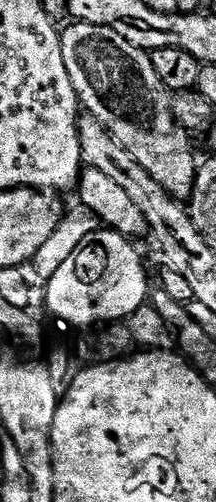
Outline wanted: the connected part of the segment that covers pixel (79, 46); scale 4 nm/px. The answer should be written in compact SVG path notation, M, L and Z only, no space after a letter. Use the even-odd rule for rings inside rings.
M72 21L71 27L61 34L61 52L65 56L65 68L69 72L69 80L73 80L73 88L79 97L80 107L86 113L94 116L97 120L105 126L109 133L113 136L113 140L121 148L125 148L125 152L129 152L129 156L133 156L133 160L137 160L137 164L141 164L141 168L145 168L145 172L149 172L149 176L161 184L161 188L165 192L172 195L172 197L187 200L192 195L192 186L195 185L195 176L197 171L197 160L195 162L195 150L191 147L193 142L192 135L188 134L184 126L179 125L179 121L173 116L173 108L171 107L171 100L173 97L172 91L167 89L165 84L161 84L161 76L157 76L157 68L153 68L153 60L150 53L145 50L138 50L133 44L129 44L129 40L125 40L125 36L117 36L117 32L113 32L113 28L105 28L97 24L85 24L84 22Z

